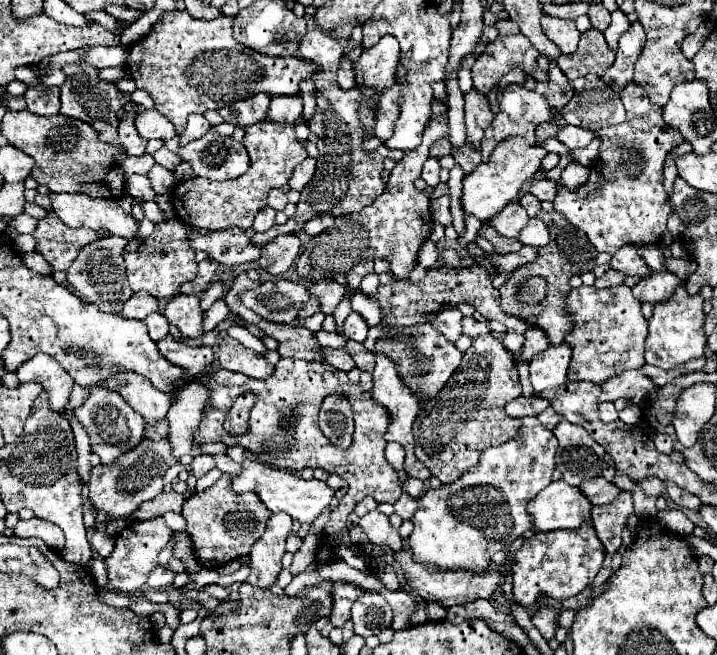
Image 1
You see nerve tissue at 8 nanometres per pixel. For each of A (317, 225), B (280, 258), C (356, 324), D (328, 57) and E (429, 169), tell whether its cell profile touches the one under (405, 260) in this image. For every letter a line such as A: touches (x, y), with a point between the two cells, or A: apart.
A: touches (325, 230)
B: touches (297, 254)
C: apart
D: touches (364, 207)
E: touches (423, 166)

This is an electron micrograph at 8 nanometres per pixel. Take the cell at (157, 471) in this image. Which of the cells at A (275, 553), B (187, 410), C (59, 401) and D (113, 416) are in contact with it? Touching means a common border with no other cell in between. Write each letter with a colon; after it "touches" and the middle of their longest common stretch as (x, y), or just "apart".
A: apart
B: touches (171, 449)
C: apart
D: touches (123, 453)

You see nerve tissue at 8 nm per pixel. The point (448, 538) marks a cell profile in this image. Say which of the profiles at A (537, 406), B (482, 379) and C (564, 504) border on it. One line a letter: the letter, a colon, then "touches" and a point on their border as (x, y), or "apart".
A: touches (529, 416)
B: touches (483, 451)
C: touches (529, 501)

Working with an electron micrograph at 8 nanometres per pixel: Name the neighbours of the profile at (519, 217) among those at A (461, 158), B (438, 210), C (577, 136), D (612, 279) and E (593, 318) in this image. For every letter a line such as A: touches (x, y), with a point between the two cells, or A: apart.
A: apart
B: apart
C: apart
D: apart
E: apart

